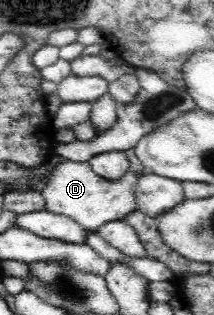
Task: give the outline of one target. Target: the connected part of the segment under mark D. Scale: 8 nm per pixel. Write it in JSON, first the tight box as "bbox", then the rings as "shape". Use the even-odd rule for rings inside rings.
{"bbox":[40,160,138,231],"shape":[[[62,160],[49,174],[40,195],[44,200],[43,210],[52,214],[62,214],[74,220],[82,229],[96,231],[102,224],[123,221],[124,218],[137,210],[134,199],[134,186],[138,175],[128,171],[121,179],[114,182],[94,174],[89,163]]]}

